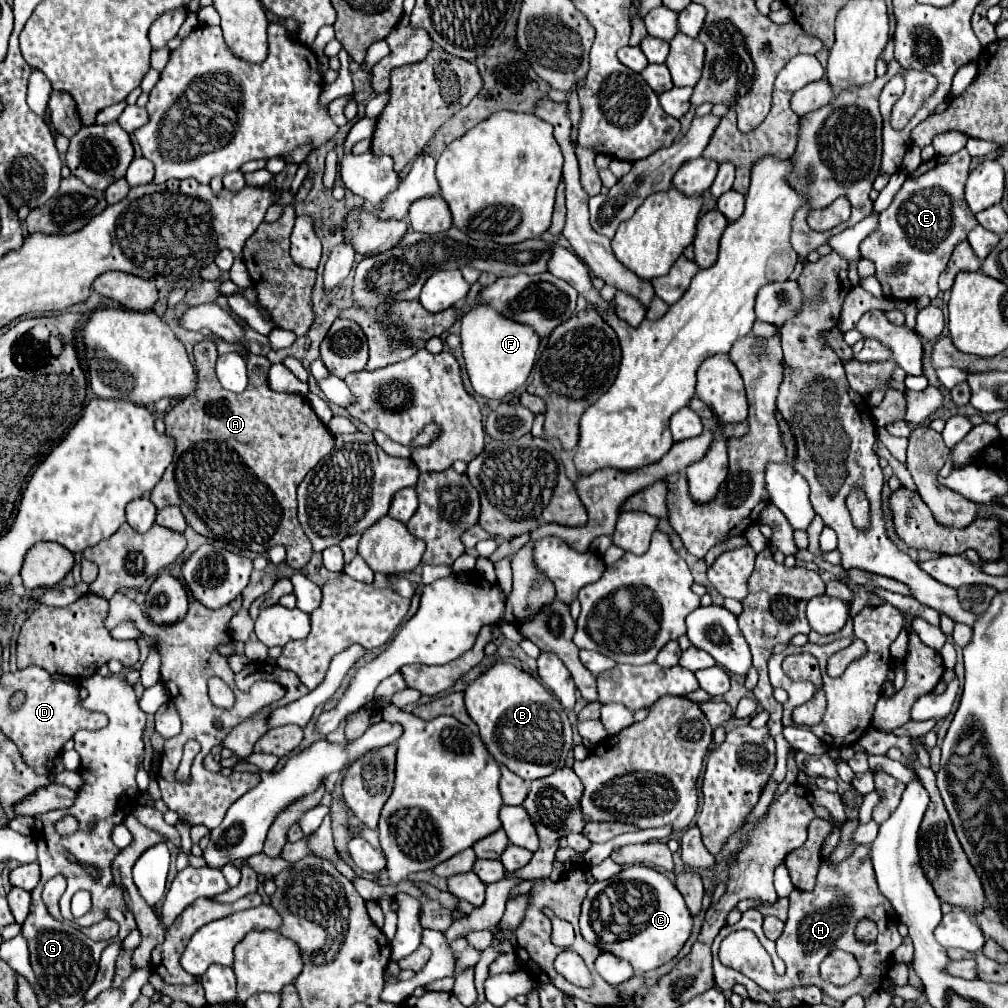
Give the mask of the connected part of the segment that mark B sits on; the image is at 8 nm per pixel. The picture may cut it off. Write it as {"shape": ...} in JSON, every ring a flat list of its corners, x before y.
{"shape":[[498,661,490,670,480,674,464,692,466,710,480,730,480,738,498,764,504,764,514,774,532,782,536,778,550,776,554,770,564,768,566,756,572,750,570,720,554,694,550,694,534,676,508,662]]}

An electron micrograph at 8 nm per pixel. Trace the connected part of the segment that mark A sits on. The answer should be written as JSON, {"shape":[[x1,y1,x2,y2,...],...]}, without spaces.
{"shape":[[204,338,204,342,198,342,194,346,194,364,196,364,196,374,198,374,198,384,196,384,196,390,186,396,184,400,180,400,176,406,172,406,166,416,164,416,164,422,166,422,166,434,168,436,174,436,176,440,176,452,174,452,174,460,172,464,166,468,162,480,154,486,152,494,150,494,150,500,152,504,160,510,160,508,166,508,166,506,178,506,188,522,190,528,194,528,198,534,206,536,206,538,212,538,212,540,220,540,220,542,226,542,226,544,232,544,240,550,254,550,258,548,258,552,264,552,266,548,270,546,276,546,276,544,284,544,286,546,286,562,300,570,308,564,310,556,312,556,312,544,308,540,308,536,304,534,300,522,298,522,298,504,296,504,296,488,298,484,304,480,304,476,308,474,308,470,312,466,316,466,328,452,332,452,334,448,334,436,328,432,328,428,320,422,320,418,316,416,316,412,312,410,310,402,304,398,304,396,298,396,298,394,278,394,274,390,268,388,268,358,266,356,254,356,254,354,246,354,242,350,238,350,238,354,246,360,246,368,248,368,248,386,244,392,240,394,234,394,234,392,228,392,220,386,218,378,216,378,216,372,214,372,214,364,218,360,218,350,216,350,216,344,214,340,210,338]]}

